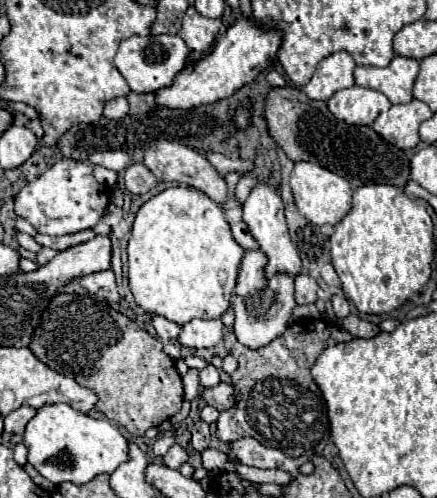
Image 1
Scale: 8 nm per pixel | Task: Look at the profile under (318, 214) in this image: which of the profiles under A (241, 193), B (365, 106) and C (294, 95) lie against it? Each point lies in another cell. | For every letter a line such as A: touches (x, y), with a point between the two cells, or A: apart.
A: apart
B: apart
C: touches (328, 169)

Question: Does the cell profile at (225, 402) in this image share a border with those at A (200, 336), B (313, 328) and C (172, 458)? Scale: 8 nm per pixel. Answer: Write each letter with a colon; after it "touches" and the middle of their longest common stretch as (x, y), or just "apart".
A: apart
B: touches (234, 402)
C: apart

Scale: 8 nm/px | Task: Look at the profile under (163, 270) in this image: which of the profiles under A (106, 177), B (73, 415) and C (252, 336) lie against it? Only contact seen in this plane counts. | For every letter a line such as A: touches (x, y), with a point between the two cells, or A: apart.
A: apart
B: apart
C: touches (236, 278)

